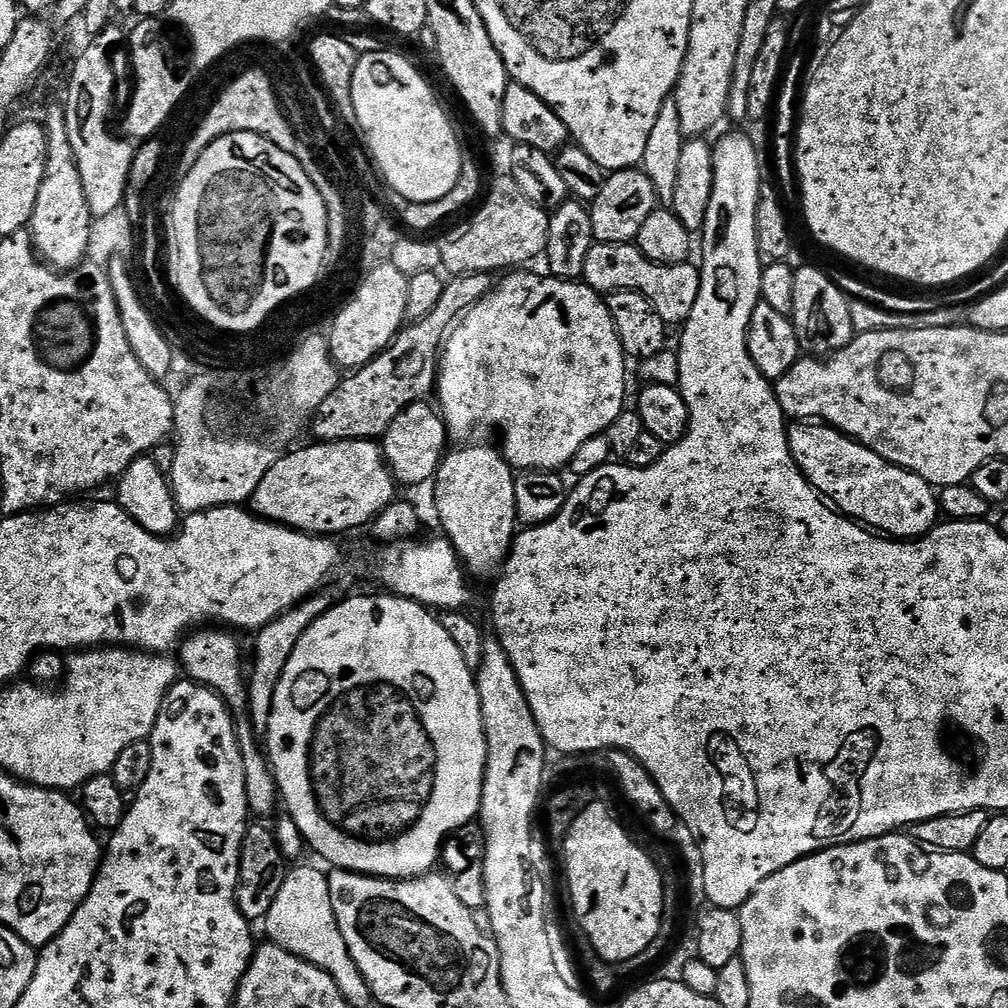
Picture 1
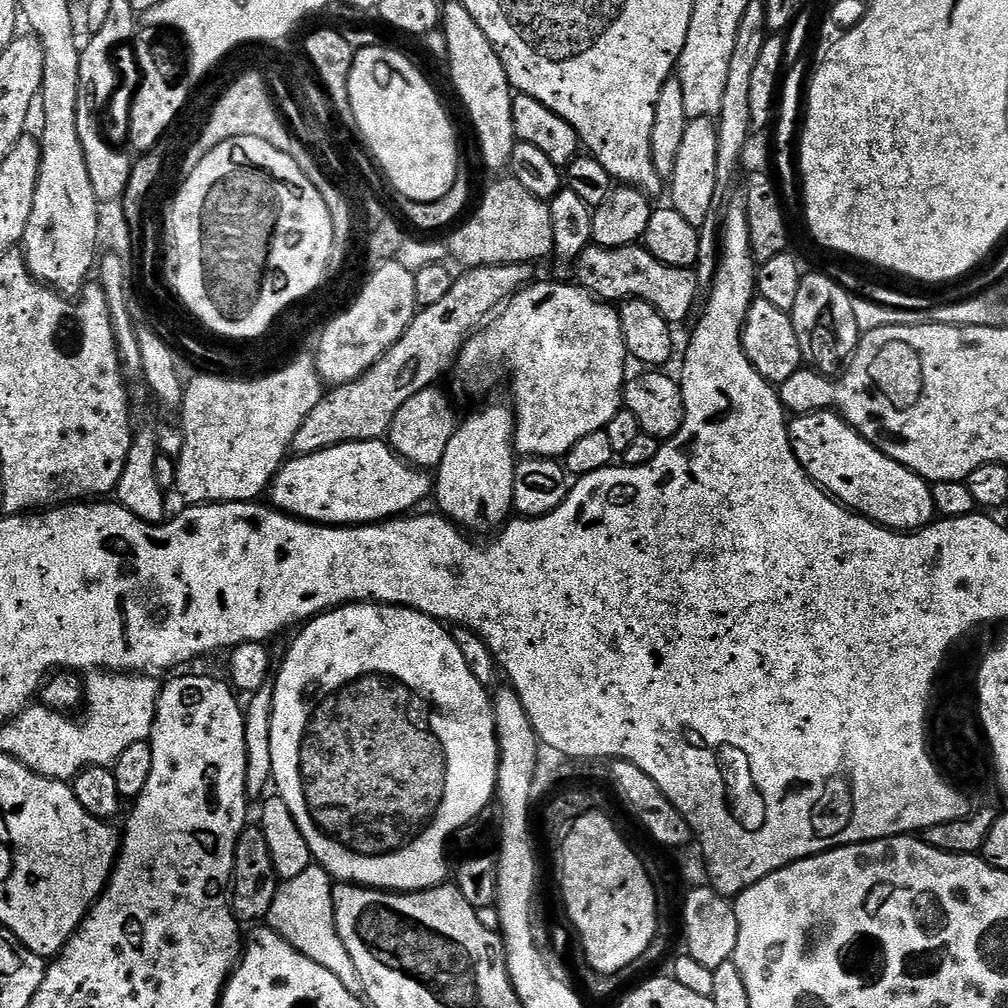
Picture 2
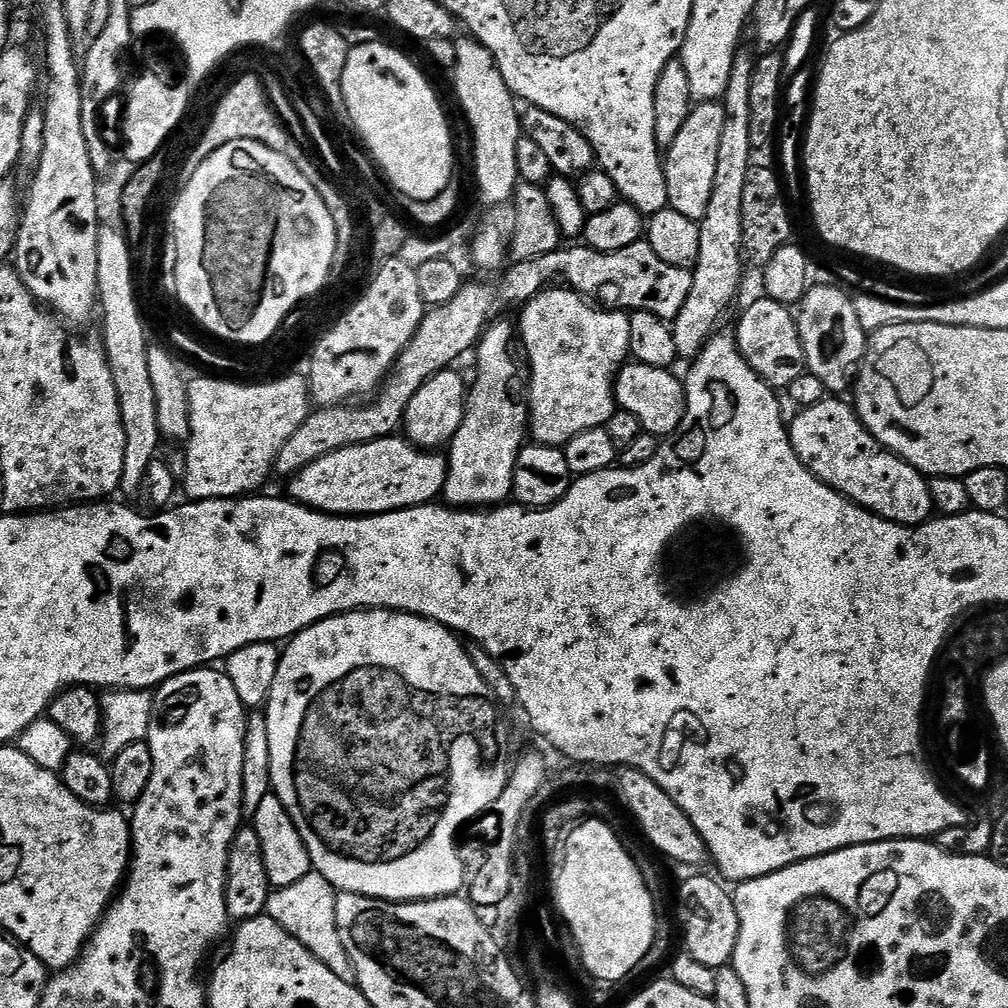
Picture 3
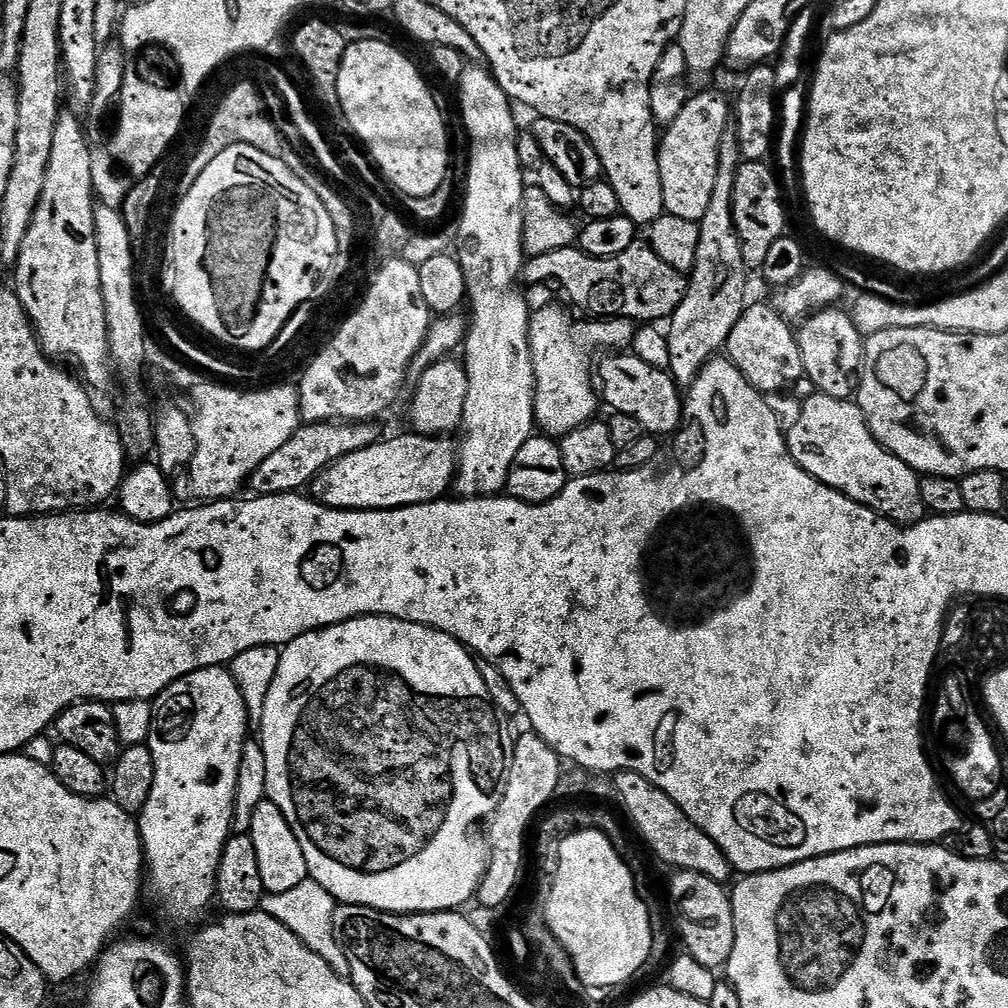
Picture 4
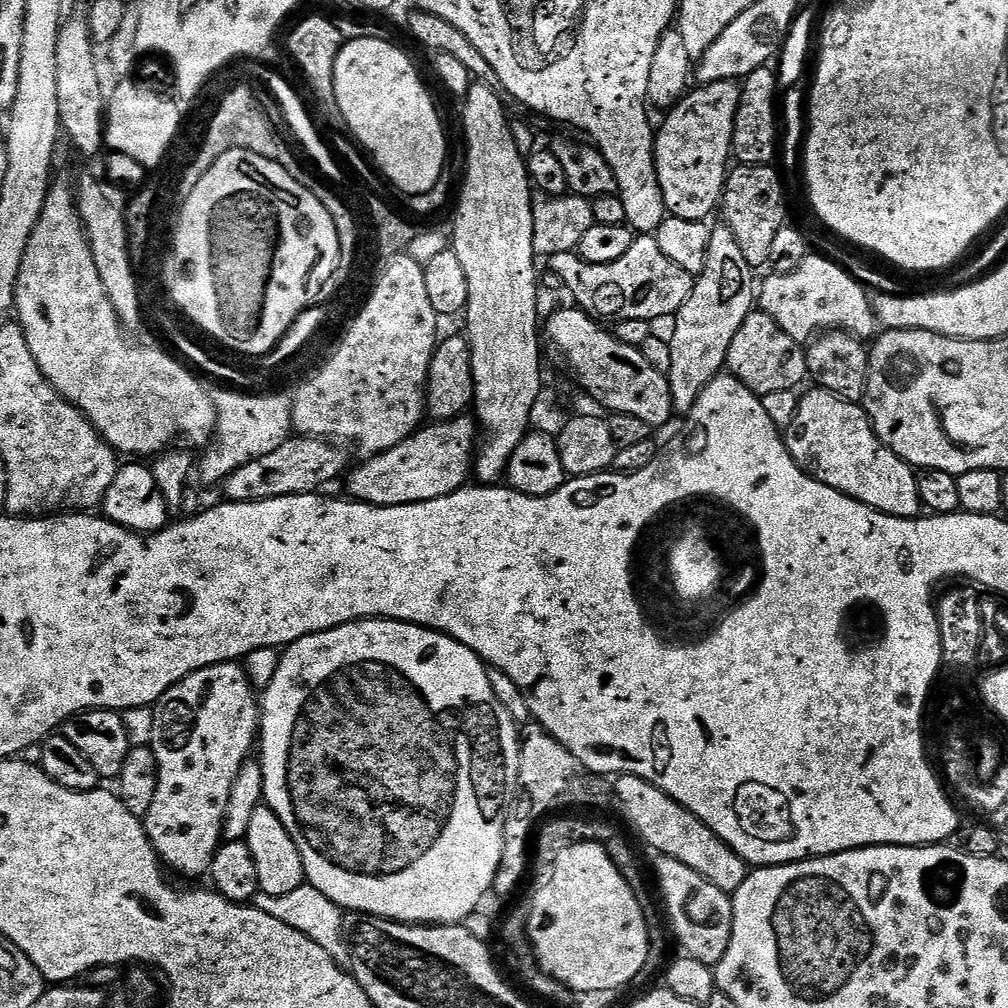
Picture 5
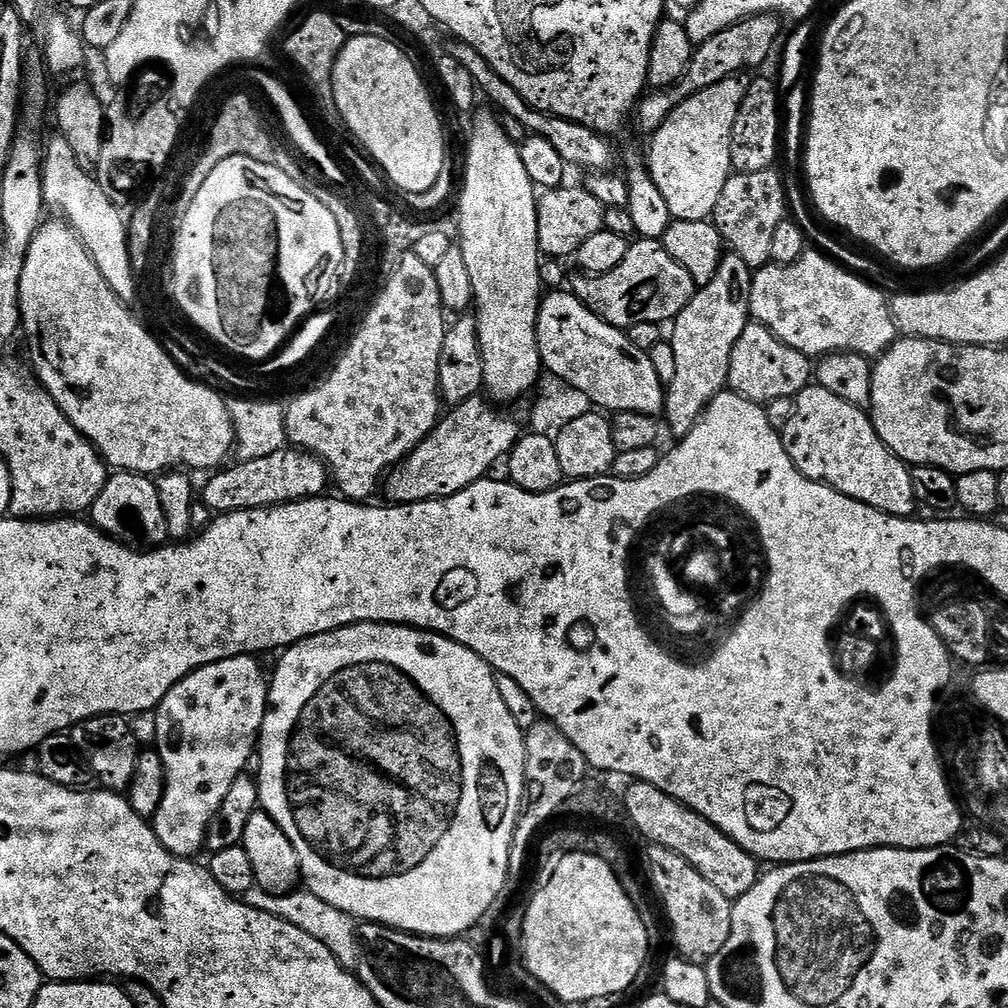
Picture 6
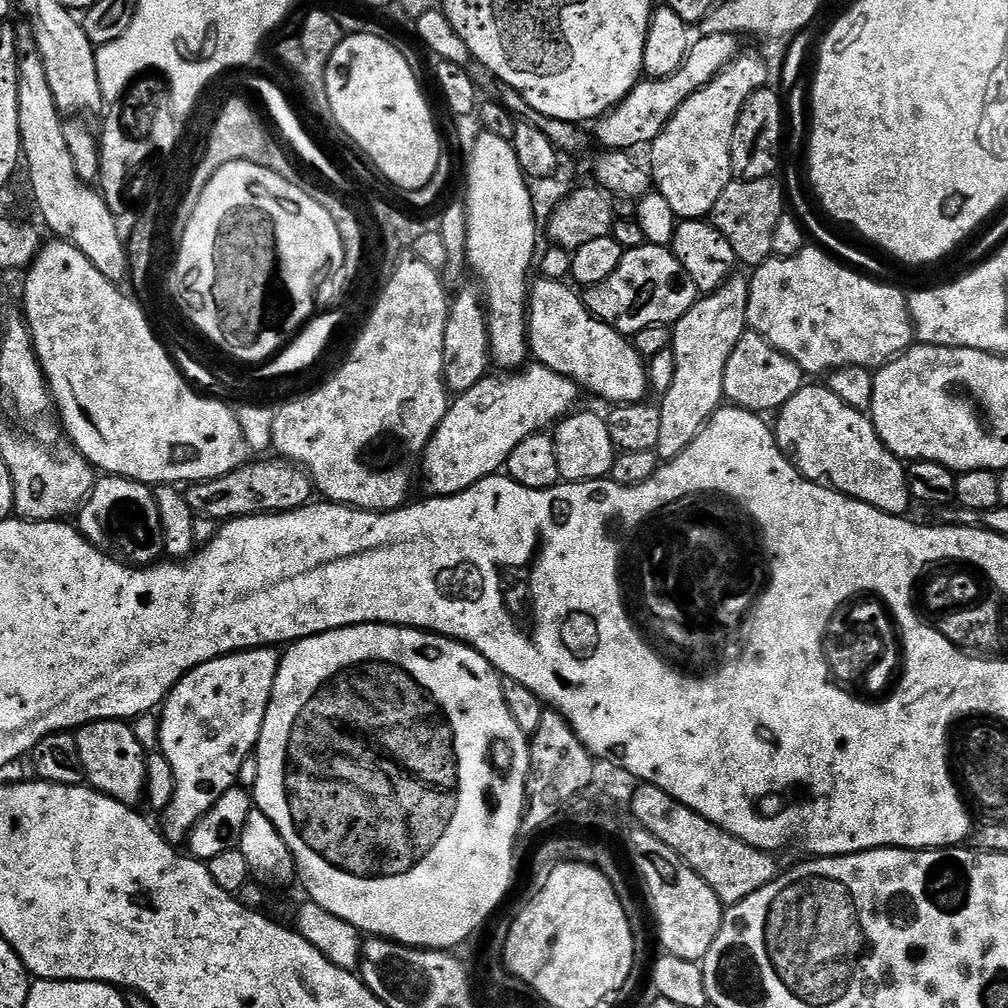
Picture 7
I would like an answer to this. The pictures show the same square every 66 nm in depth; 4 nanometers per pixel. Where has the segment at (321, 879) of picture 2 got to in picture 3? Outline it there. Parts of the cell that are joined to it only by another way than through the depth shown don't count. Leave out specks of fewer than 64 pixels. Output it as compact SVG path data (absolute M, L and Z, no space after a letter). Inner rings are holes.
M312 870L292 886L275 889L268 900L266 914L274 918L274 922L278 922L282 930L286 930L286 934L298 938L298 942L302 942L302 946L306 946L306 950L310 950L314 958L318 958L327 968L334 970L338 978L352 982L356 979L356 971L352 969L346 946L342 946L342 938L338 938L336 894L337 889L333 888L330 882L326 882L322 874Z

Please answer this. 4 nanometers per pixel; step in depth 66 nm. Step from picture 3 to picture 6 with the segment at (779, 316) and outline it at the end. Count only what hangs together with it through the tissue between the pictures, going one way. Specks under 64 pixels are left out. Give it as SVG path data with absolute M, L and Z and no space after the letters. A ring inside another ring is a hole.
M750 322L742 330L738 342L734 342L734 354L730 354L730 374L728 388L742 398L761 406L769 406L775 400L791 401L802 389L814 380L814 364L806 354L786 346L766 326Z

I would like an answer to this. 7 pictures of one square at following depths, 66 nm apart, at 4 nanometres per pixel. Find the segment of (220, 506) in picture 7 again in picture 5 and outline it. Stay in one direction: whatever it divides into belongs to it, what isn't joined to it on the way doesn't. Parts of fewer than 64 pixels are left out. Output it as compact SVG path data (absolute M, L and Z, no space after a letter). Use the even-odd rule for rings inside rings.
M289 436L278 450L271 454L262 454L262 458L254 458L254 462L246 462L234 474L222 481L223 499L233 504L251 502L252 500L269 500L283 496L301 496L307 492L319 493L323 484L345 475L349 467L348 460L340 456L335 443L321 440L315 436Z

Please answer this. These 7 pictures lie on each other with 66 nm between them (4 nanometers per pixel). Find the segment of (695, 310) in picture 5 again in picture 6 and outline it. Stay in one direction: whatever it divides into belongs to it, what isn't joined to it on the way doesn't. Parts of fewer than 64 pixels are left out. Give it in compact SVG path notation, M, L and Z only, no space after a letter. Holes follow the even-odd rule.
M725 254L714 278L692 296L692 301L676 315L671 325L670 343L674 346L674 382L666 386L663 419L666 428L683 438L690 434L708 403L728 388L730 354L742 330L750 323L750 290L754 270L742 258Z

